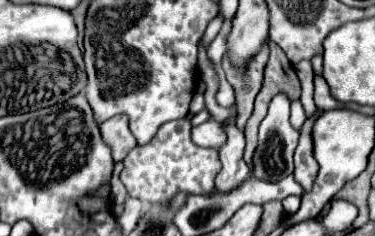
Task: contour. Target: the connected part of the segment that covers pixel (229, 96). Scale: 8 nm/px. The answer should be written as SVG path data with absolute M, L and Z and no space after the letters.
M217 68L215 72L217 72L217 82L219 82L219 90L217 90L217 94L215 94L217 104L221 104L221 106L233 104L233 102L235 102L235 90L233 90L233 86L227 82L223 68Z

